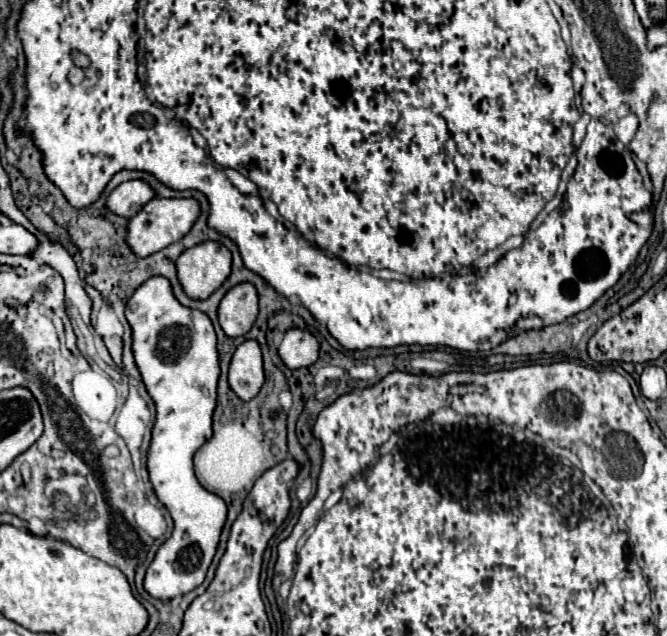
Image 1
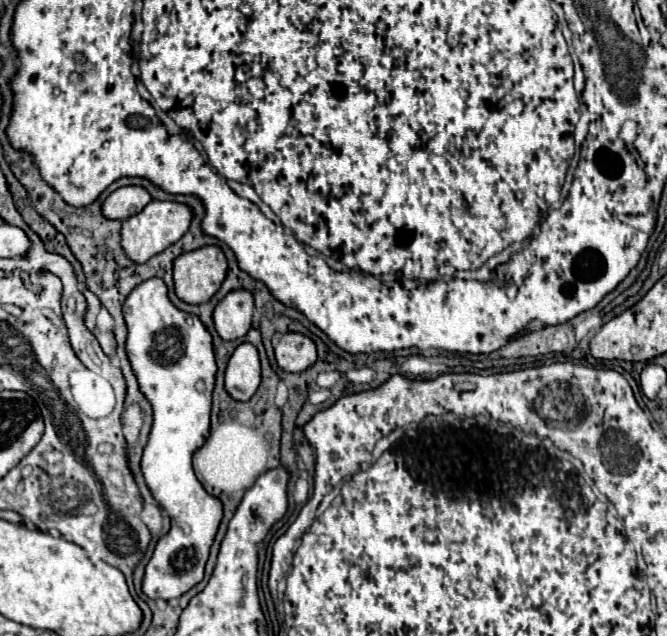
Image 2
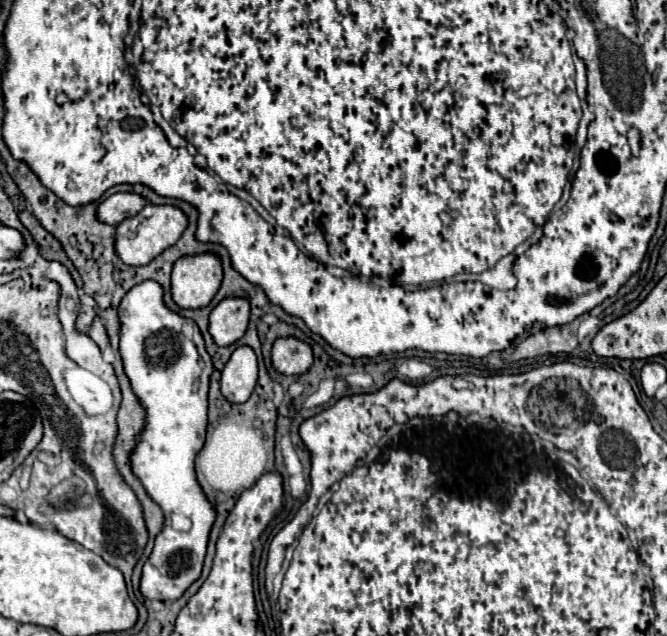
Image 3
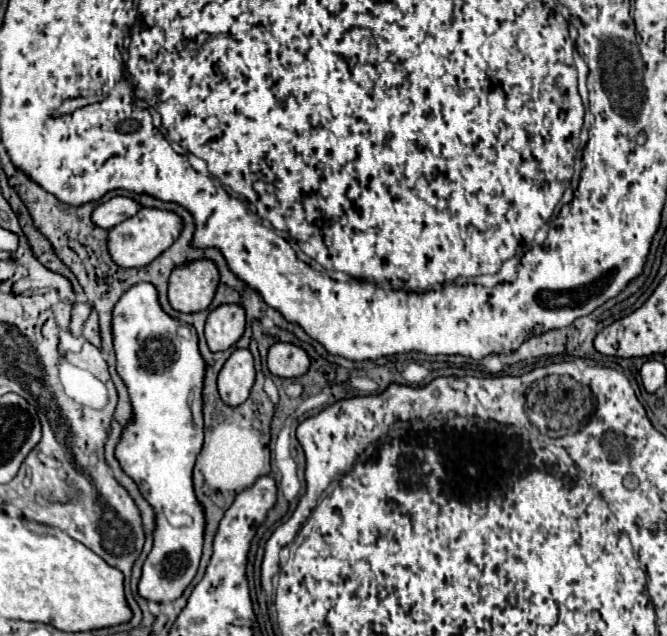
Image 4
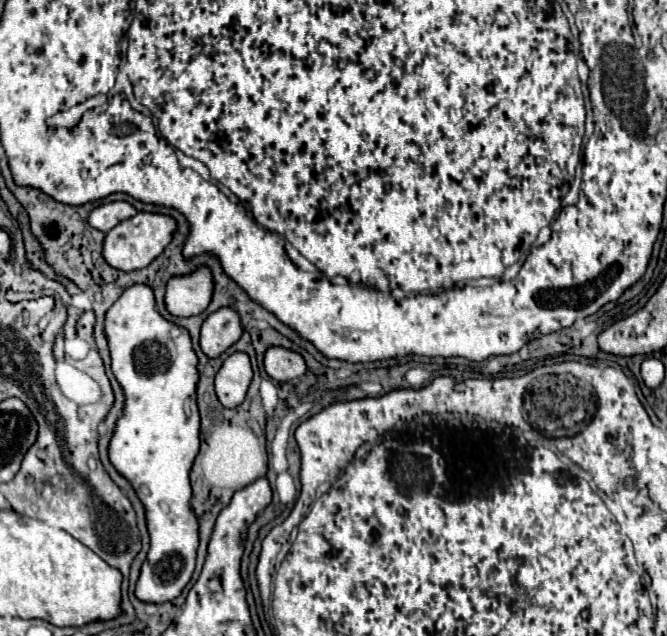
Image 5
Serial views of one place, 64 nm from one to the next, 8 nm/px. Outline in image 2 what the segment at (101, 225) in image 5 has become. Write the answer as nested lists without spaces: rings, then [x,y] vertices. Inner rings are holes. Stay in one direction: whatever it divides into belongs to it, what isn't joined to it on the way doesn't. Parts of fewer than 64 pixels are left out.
[[[122,186],[118,190],[114,190],[102,204],[102,212],[106,218],[112,220],[126,220],[134,214],[138,214],[148,202],[152,200],[152,196],[148,194],[146,188],[142,186]]]

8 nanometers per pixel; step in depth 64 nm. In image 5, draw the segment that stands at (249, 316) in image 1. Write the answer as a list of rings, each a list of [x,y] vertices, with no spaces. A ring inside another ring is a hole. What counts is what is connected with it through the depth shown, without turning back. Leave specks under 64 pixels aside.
[[[220,308],[204,320],[200,332],[200,346],[210,358],[216,358],[222,352],[226,352],[234,342],[238,342],[240,336],[240,314],[232,308]]]

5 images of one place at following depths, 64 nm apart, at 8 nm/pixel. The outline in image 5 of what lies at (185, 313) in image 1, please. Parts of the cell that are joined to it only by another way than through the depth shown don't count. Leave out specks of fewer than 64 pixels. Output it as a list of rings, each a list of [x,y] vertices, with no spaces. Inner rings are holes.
[[[134,284],[130,288],[124,290],[124,294],[112,304],[112,308],[106,312],[106,336],[108,336],[108,346],[110,346],[110,354],[112,354],[112,372],[116,376],[116,380],[120,382],[122,390],[124,390],[124,396],[126,396],[126,404],[124,404],[124,412],[122,416],[118,418],[116,422],[116,430],[112,434],[112,440],[110,440],[110,460],[114,464],[114,468],[126,476],[130,480],[130,484],[134,486],[136,494],[140,496],[140,500],[144,502],[146,506],[146,512],[148,512],[148,532],[150,532],[150,552],[148,552],[148,558],[142,566],[142,572],[140,572],[140,578],[138,578],[138,584],[136,584],[136,598],[142,600],[142,602],[154,602],[154,604],[162,604],[162,602],[170,602],[174,598],[180,596],[180,592],[184,590],[184,586],[190,582],[192,578],[192,572],[194,572],[194,566],[196,566],[196,552],[198,552],[198,544],[200,544],[200,538],[198,538],[198,532],[196,532],[196,516],[192,516],[192,488],[190,488],[190,470],[192,470],[192,462],[200,450],[200,414],[198,414],[198,408],[196,408],[196,384],[200,380],[200,372],[198,372],[198,360],[196,360],[196,352],[192,348],[192,338],[188,336],[188,332],[184,332],[184,328],[168,322],[158,310],[156,310],[156,302],[154,302],[154,292],[152,288],[148,288],[146,284]]]

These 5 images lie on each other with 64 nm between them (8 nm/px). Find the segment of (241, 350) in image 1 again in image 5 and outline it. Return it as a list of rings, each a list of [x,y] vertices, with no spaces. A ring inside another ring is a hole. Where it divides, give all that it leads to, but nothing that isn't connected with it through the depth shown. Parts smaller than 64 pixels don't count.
[[[234,352],[224,360],[216,374],[216,394],[226,408],[236,408],[244,402],[252,374],[248,354]]]

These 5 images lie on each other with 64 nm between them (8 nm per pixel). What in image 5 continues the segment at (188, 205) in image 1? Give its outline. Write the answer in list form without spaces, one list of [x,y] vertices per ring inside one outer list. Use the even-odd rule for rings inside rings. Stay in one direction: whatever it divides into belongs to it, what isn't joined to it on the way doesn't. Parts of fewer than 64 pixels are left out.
[[[138,212],[136,216],[120,222],[114,226],[106,238],[104,238],[104,258],[110,266],[132,272],[146,268],[160,252],[172,242],[172,236],[176,232],[176,220],[166,214],[154,214],[154,212]]]

